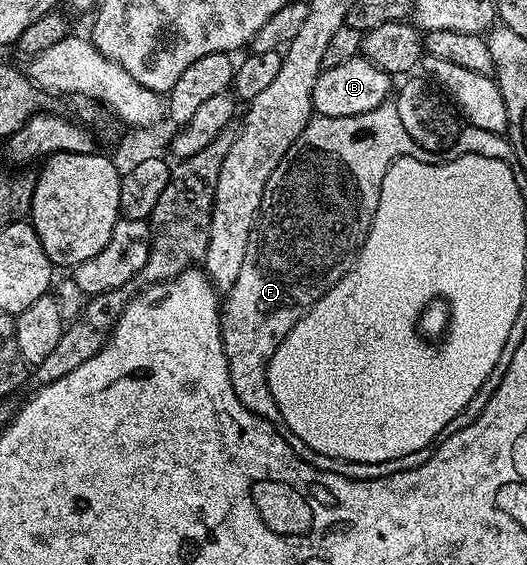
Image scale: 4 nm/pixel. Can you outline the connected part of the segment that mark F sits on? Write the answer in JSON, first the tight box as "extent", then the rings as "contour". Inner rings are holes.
{"extent":[222,101,420,423],"contour":[[[387,101],[378,108],[358,116],[346,116],[345,118],[313,117],[312,121],[306,124],[302,136],[298,136],[298,140],[294,140],[294,144],[286,152],[286,156],[282,156],[278,168],[274,168],[274,172],[270,172],[270,180],[266,180],[266,188],[262,192],[260,211],[256,214],[256,222],[252,226],[250,240],[246,244],[246,260],[242,260],[242,272],[238,272],[238,280],[232,285],[232,289],[227,291],[226,313],[222,318],[224,351],[230,368],[230,384],[234,384],[234,396],[238,396],[238,400],[242,400],[242,404],[250,412],[254,412],[270,422],[277,423],[279,421],[278,404],[274,404],[274,396],[270,392],[270,384],[268,383],[268,365],[278,348],[278,344],[282,344],[282,340],[292,331],[297,320],[325,292],[334,288],[334,284],[338,284],[338,280],[342,280],[342,276],[348,274],[352,263],[356,261],[356,255],[360,253],[360,248],[364,245],[369,228],[372,227],[372,217],[376,214],[380,199],[382,176],[386,176],[390,164],[395,162],[397,158],[411,158],[420,153],[420,147],[410,138],[409,133],[402,126],[401,117],[398,116],[398,108],[391,101]]]}

